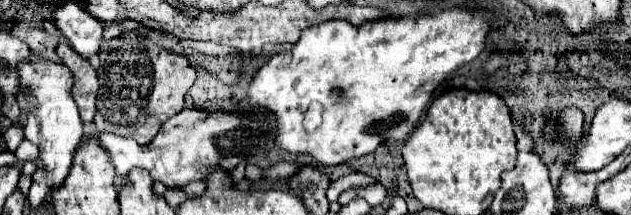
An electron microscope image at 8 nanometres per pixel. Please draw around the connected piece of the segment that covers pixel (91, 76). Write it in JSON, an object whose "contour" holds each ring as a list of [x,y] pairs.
{"contour":[[[60,42],[60,46],[56,48],[58,56],[62,58],[62,62],[70,68],[74,84],[72,84],[72,98],[78,104],[80,116],[84,122],[94,122],[94,112],[96,112],[96,96],[100,90],[100,82],[98,82],[98,74],[96,70],[90,66],[90,62],[86,58],[82,58],[80,54],[76,54],[66,42]]]}

